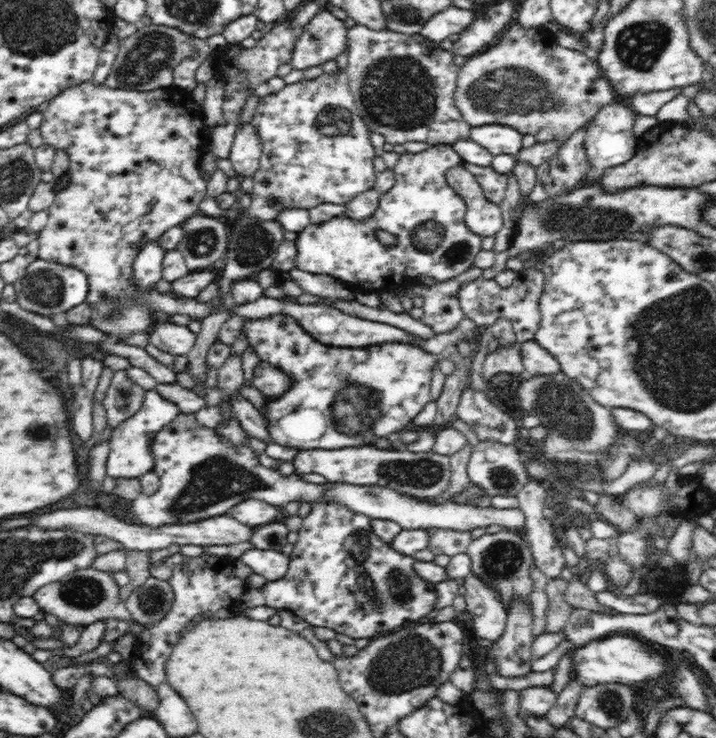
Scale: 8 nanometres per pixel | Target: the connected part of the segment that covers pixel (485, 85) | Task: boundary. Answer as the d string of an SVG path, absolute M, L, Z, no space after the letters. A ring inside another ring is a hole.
M514 23L510 26L505 34L502 35L498 41L486 50L468 57L463 66L460 67L457 74L456 90L453 91L454 103L456 107L460 109L464 120L471 127L483 127L484 125L499 124L504 127L516 128L523 135L533 134L537 142L548 142L548 140L559 140L559 142L566 142L576 130L580 130L582 126L586 126L590 120L593 120L593 116L598 112L603 111L610 103L617 100L615 90L612 88L611 82L603 75L603 71L600 65L596 61L592 61L592 58L588 58L588 54L585 54L584 50L573 50L565 48L558 44L555 37L547 32L544 28L523 28Z

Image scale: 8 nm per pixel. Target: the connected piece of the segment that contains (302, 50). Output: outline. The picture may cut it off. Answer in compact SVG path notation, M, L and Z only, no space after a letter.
M330 10L314 16L296 41L290 62L292 68L306 70L336 59L348 48L348 30L346 23L332 16Z

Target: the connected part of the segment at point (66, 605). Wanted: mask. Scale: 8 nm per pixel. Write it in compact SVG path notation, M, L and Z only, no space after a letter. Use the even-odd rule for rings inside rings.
M88 567L82 570L74 570L66 577L42 586L32 598L44 613L54 614L60 621L68 624L85 626L108 619L120 619L132 624L134 620L126 608L125 602L120 601L119 589L111 574Z

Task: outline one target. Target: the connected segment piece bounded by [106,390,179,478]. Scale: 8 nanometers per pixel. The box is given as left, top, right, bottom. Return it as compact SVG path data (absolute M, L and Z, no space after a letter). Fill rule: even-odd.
M156 390L146 391L142 409L128 420L124 420L112 432L112 438L108 441L109 455L106 461L108 476L110 478L142 478L146 472L153 470L155 462L148 448L149 436L173 422L178 414L176 404L162 398Z

